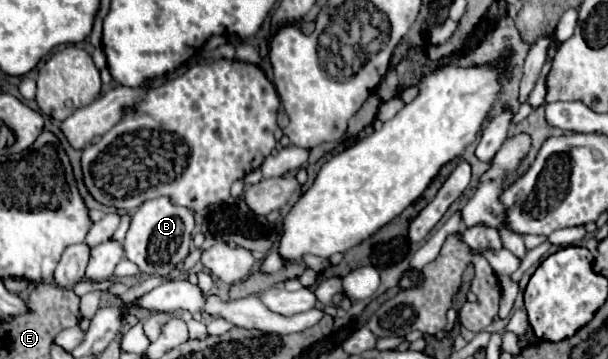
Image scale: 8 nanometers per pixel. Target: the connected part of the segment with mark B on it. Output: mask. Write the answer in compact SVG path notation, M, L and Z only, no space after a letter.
M156 198L144 202L130 220L130 228L124 238L124 254L148 276L170 276L180 262L188 256L194 230L194 214L182 206L174 206L168 198Z

